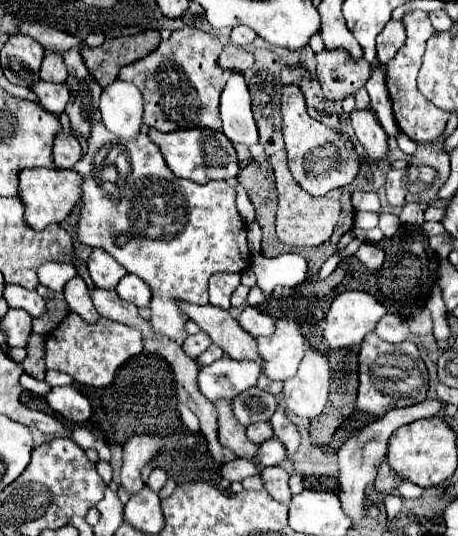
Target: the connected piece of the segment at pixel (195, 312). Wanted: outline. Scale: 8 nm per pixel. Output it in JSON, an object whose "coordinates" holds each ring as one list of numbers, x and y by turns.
{"coordinates":[[180,300,178,304,180,304,180,310,188,314,188,318,194,320,212,338,212,342,218,344,230,358,254,360,262,364,258,348,256,348,256,340,240,326,238,320,234,320,228,314,228,310,212,306,212,304,196,306,184,300]]}

